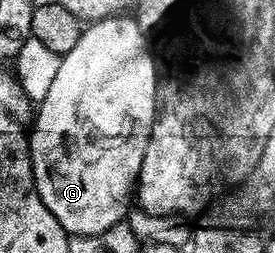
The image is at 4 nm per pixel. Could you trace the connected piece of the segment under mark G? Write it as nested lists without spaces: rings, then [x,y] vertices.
[[[113,16],[111,18],[97,18],[95,22],[85,25],[78,36],[78,44],[70,48],[70,52],[62,55],[58,64],[58,72],[54,72],[54,84],[50,84],[50,92],[46,92],[44,99],[38,103],[34,114],[34,125],[30,130],[28,150],[32,153],[32,175],[38,196],[42,204],[62,224],[62,228],[70,236],[93,237],[104,233],[119,222],[125,221],[134,198],[136,180],[140,176],[142,160],[146,156],[146,144],[152,135],[152,125],[156,122],[156,60],[154,51],[148,41],[148,36],[142,32],[132,16]]]

